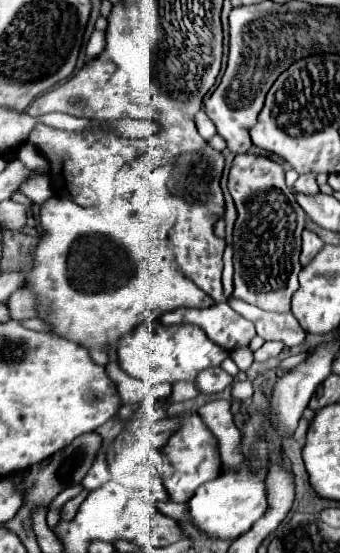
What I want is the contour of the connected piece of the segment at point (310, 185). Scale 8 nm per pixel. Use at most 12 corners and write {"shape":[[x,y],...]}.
{"shape":[[315,172],[299,176],[295,190],[305,194],[319,192]]}

